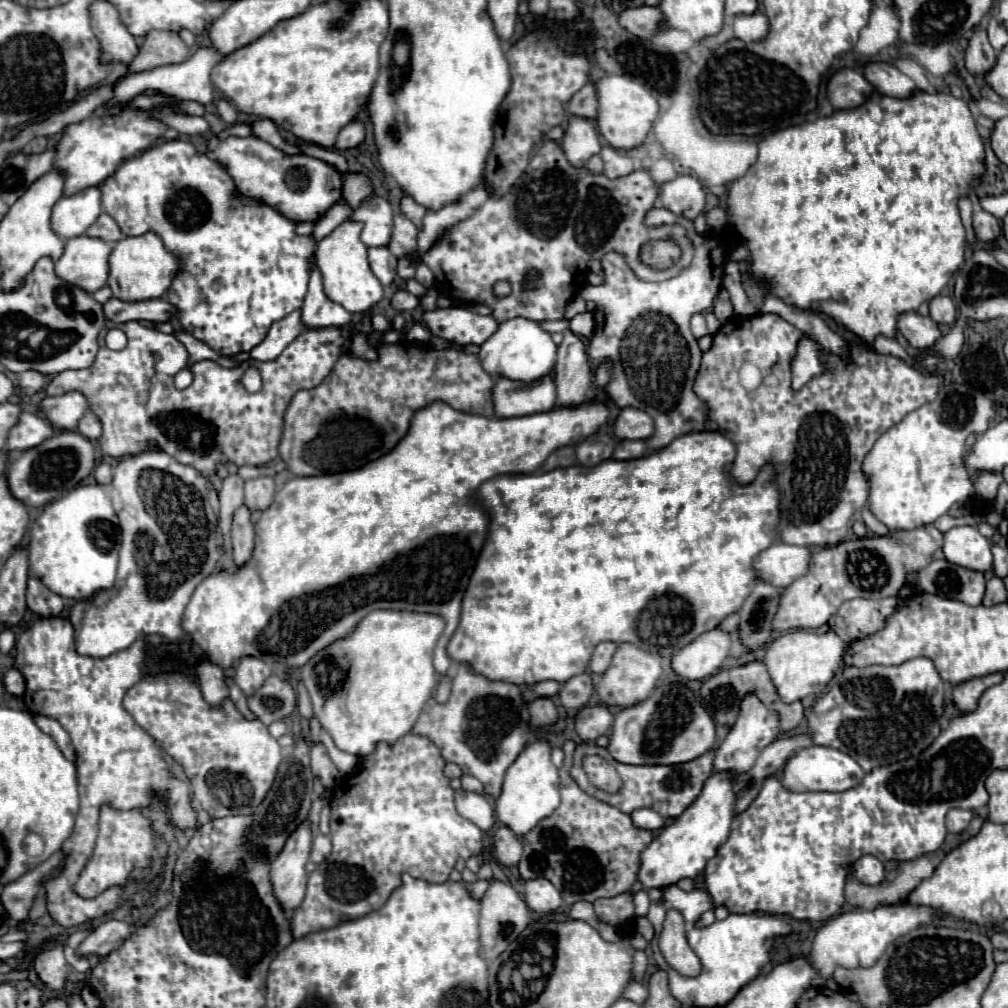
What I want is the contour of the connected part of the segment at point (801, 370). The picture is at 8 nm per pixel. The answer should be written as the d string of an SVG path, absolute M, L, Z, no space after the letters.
M804 338L798 344L798 352L792 362L792 388L794 390L802 388L810 378L820 374L822 370L824 368L820 360L820 346L814 340Z

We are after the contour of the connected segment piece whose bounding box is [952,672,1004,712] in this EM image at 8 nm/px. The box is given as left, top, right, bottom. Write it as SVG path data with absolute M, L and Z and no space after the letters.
M996 672L996 674L988 674L982 678L972 678L968 682L956 684L952 690L952 702L960 712L974 712L978 706L980 696L984 694L986 688L1000 684L1004 678L1004 674Z

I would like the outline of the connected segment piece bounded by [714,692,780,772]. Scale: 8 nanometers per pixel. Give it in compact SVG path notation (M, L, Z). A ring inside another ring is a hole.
M750 692L742 698L740 702L740 712L736 716L736 722L730 726L728 736L724 738L724 742L718 746L716 750L716 758L714 758L714 772L722 772L722 770L736 770L736 772L746 772L750 770L750 766L756 762L758 754L776 738L780 736L780 722L778 722L778 714L774 714L774 710L766 708L760 698Z

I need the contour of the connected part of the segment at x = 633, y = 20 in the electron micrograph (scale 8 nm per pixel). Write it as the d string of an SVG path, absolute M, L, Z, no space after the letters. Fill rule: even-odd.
M642 6L642 8L628 8L622 14L618 14L618 22L622 28L626 28L630 34L650 40L660 32L662 24L662 12L658 8Z

